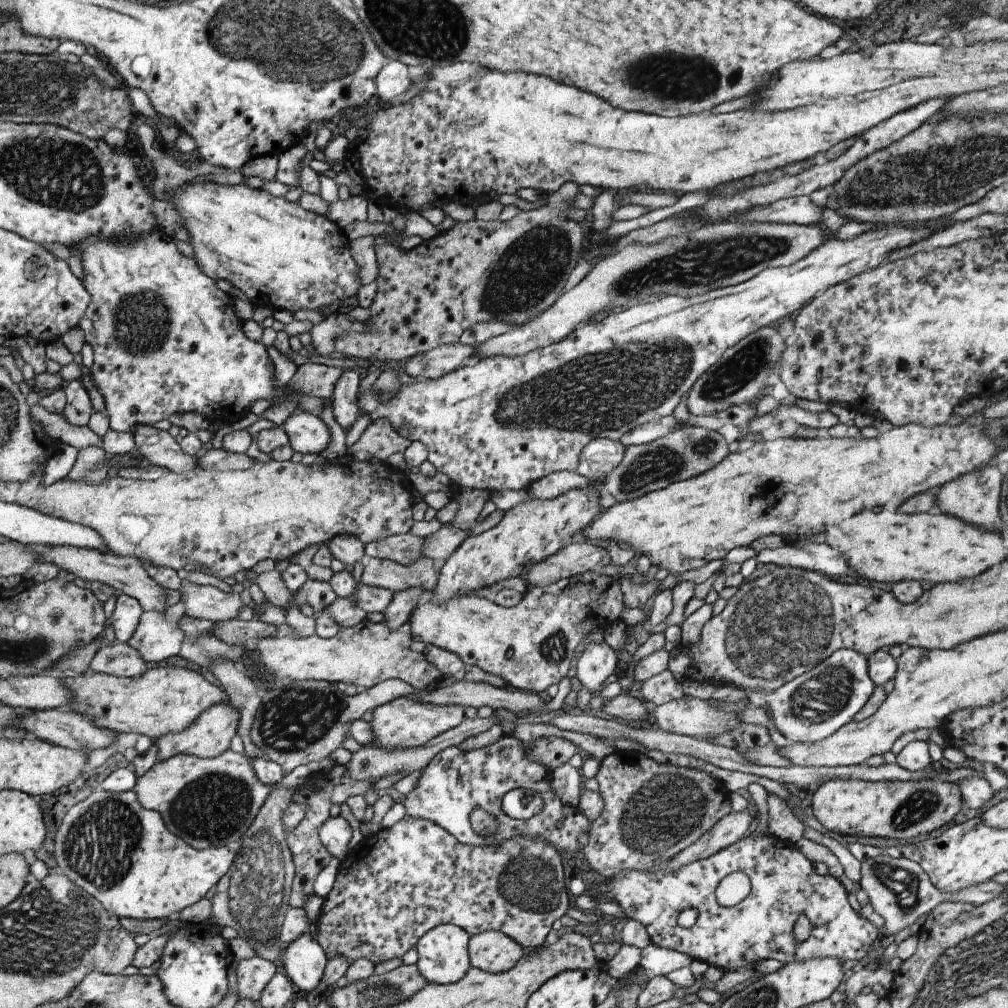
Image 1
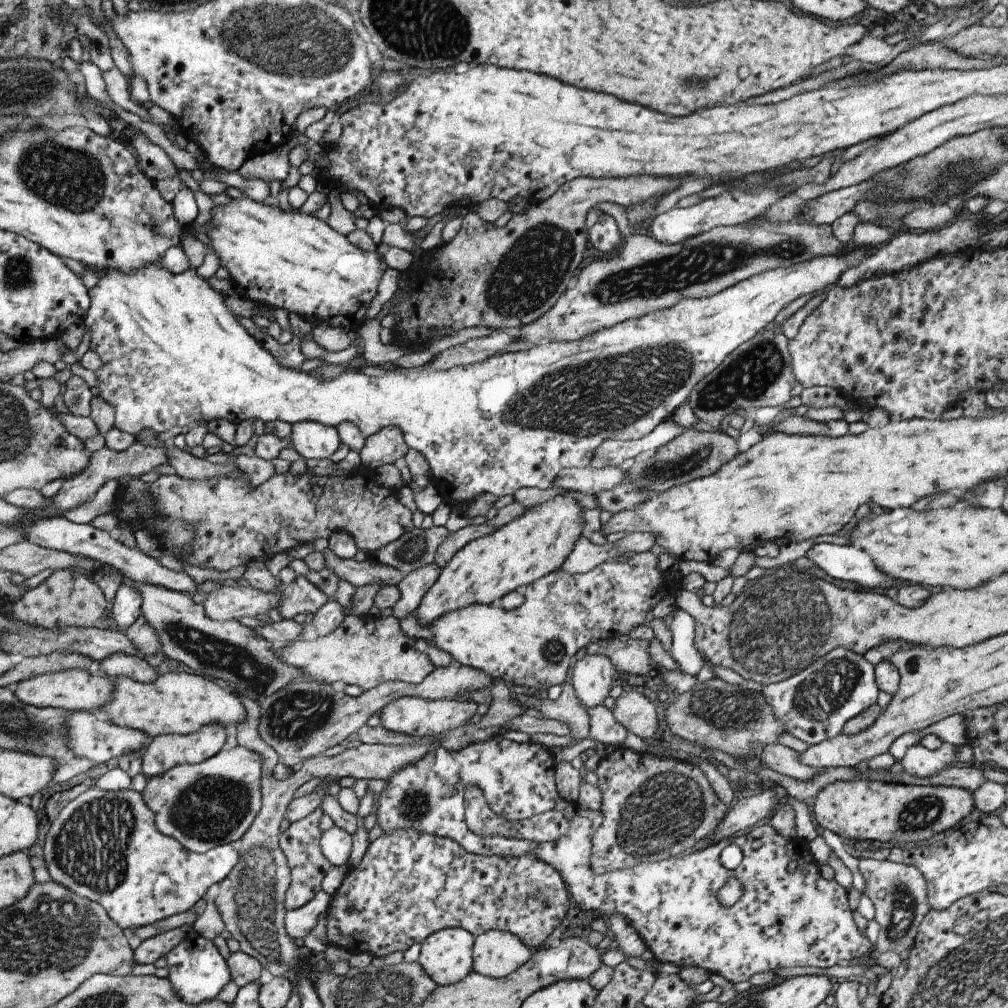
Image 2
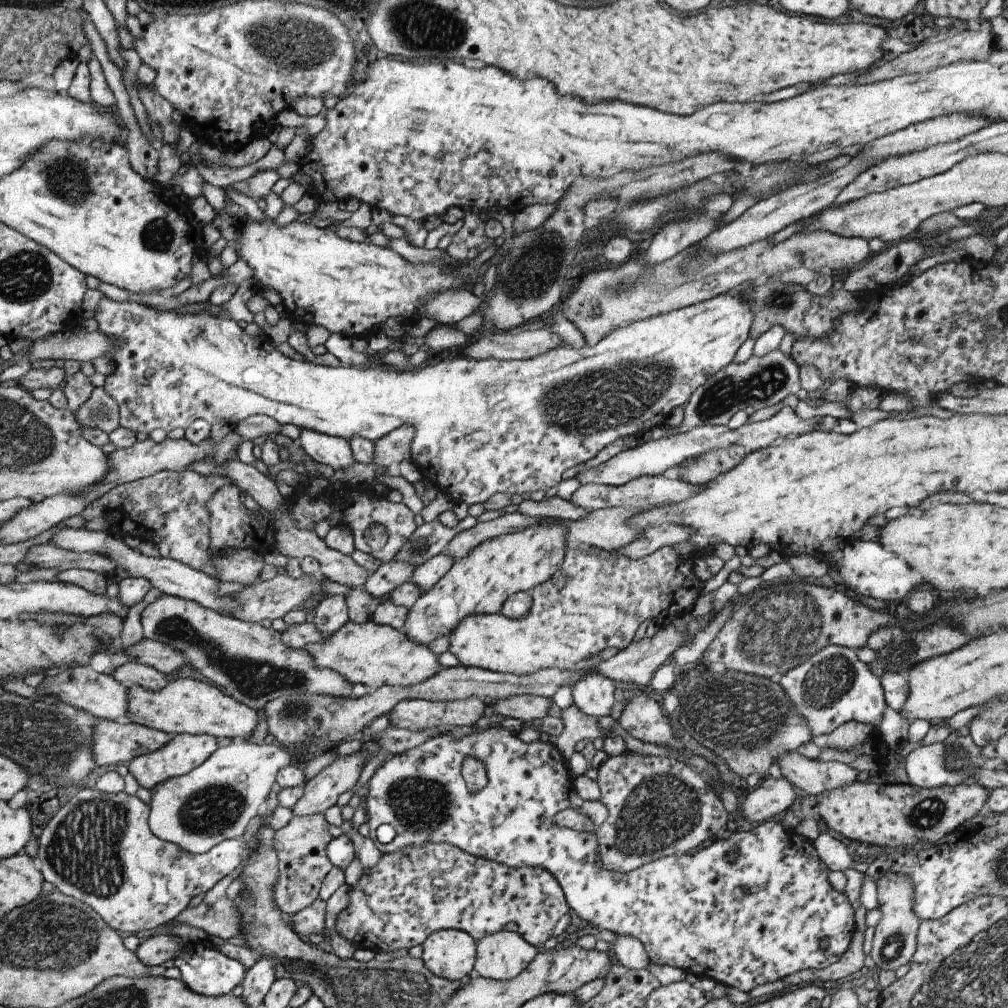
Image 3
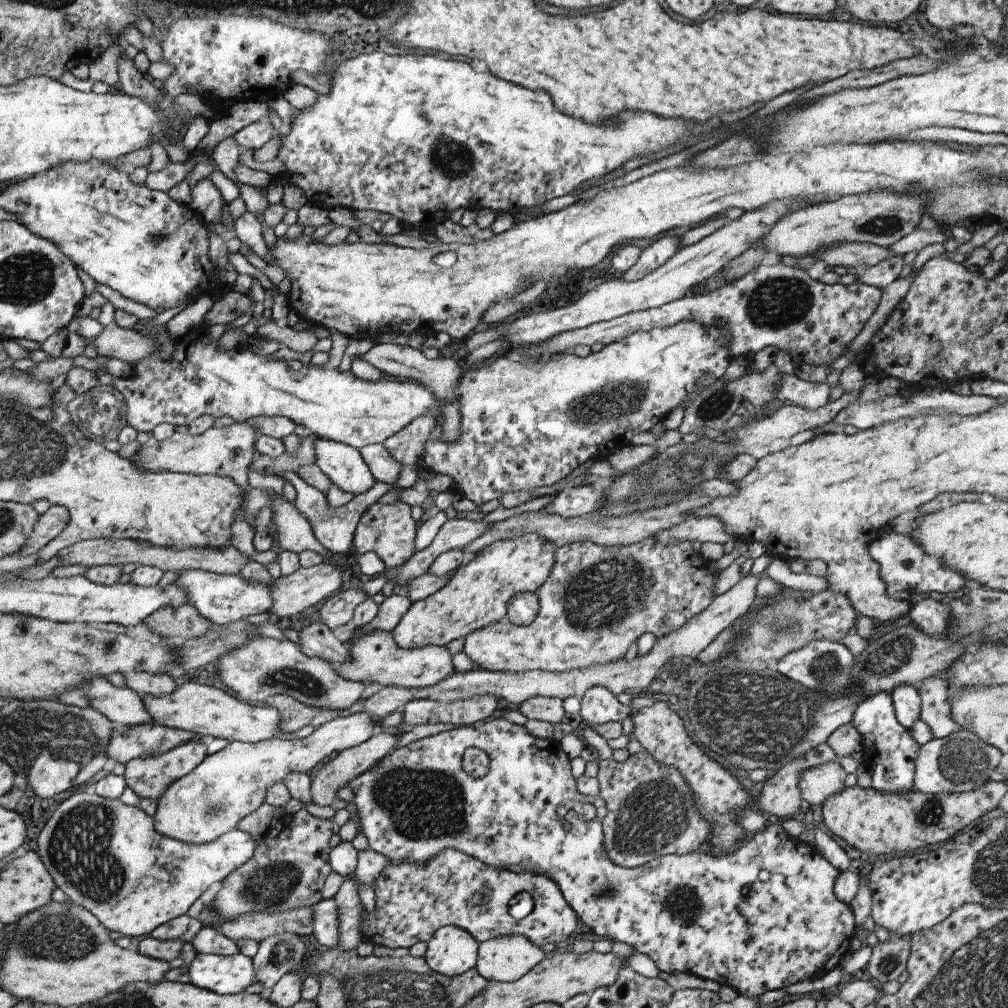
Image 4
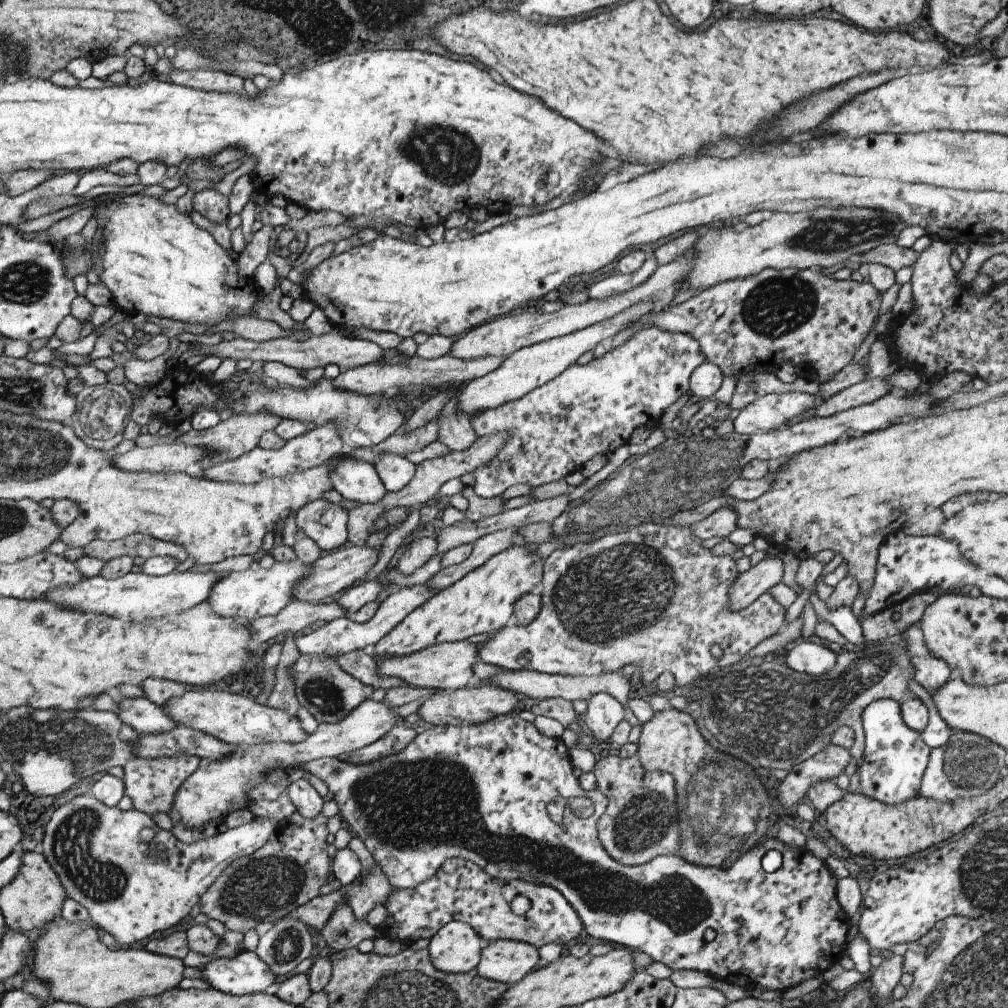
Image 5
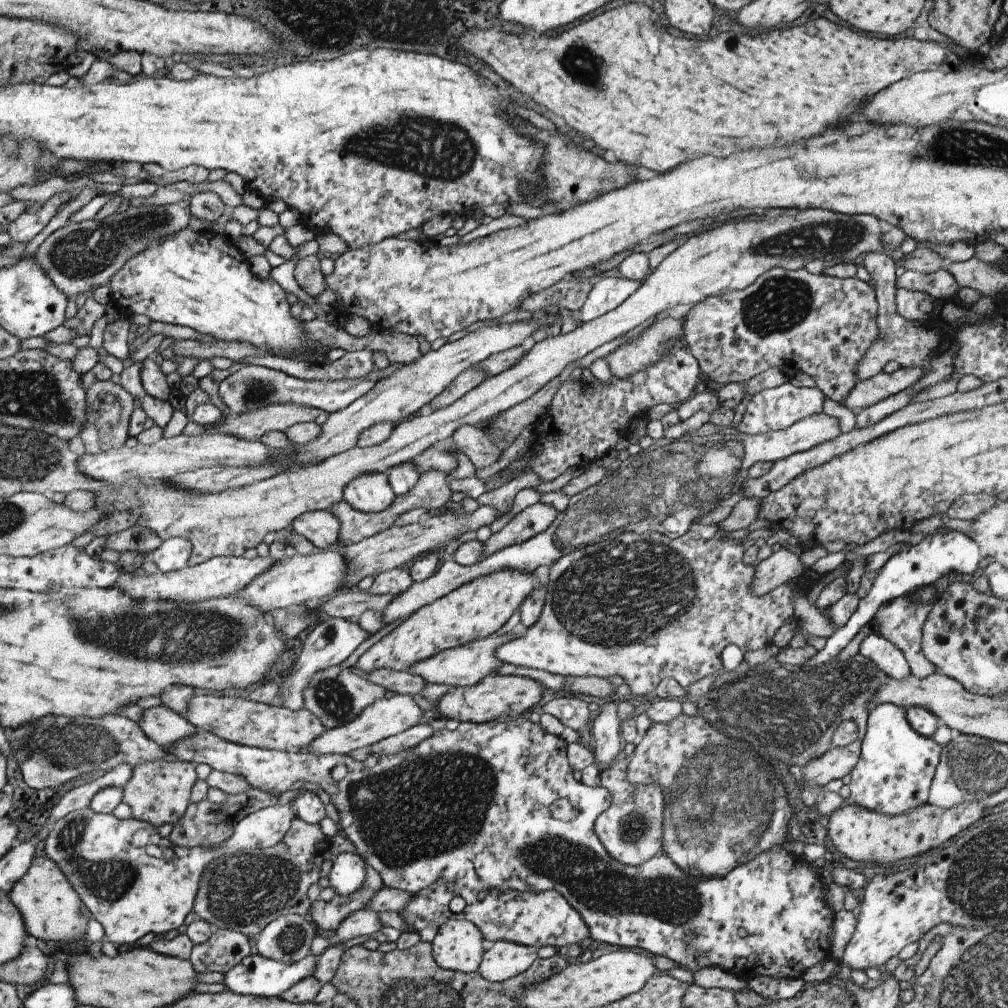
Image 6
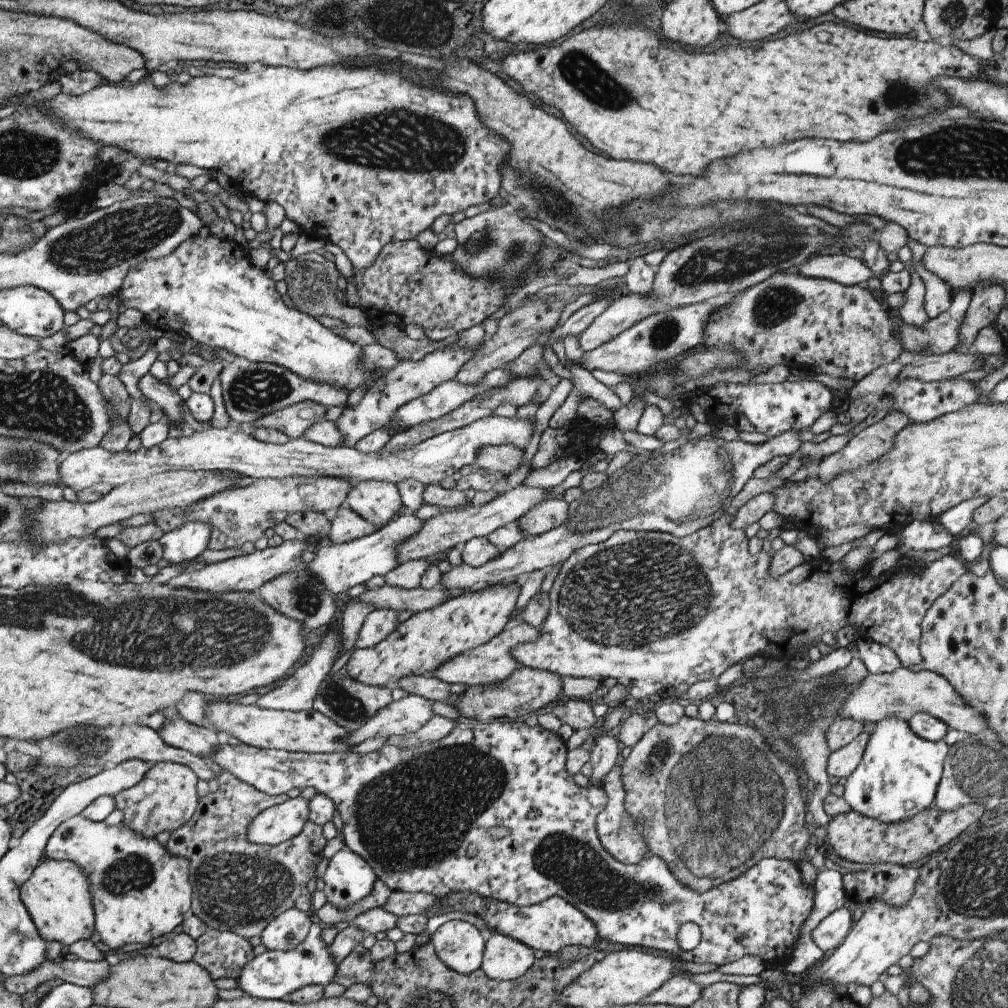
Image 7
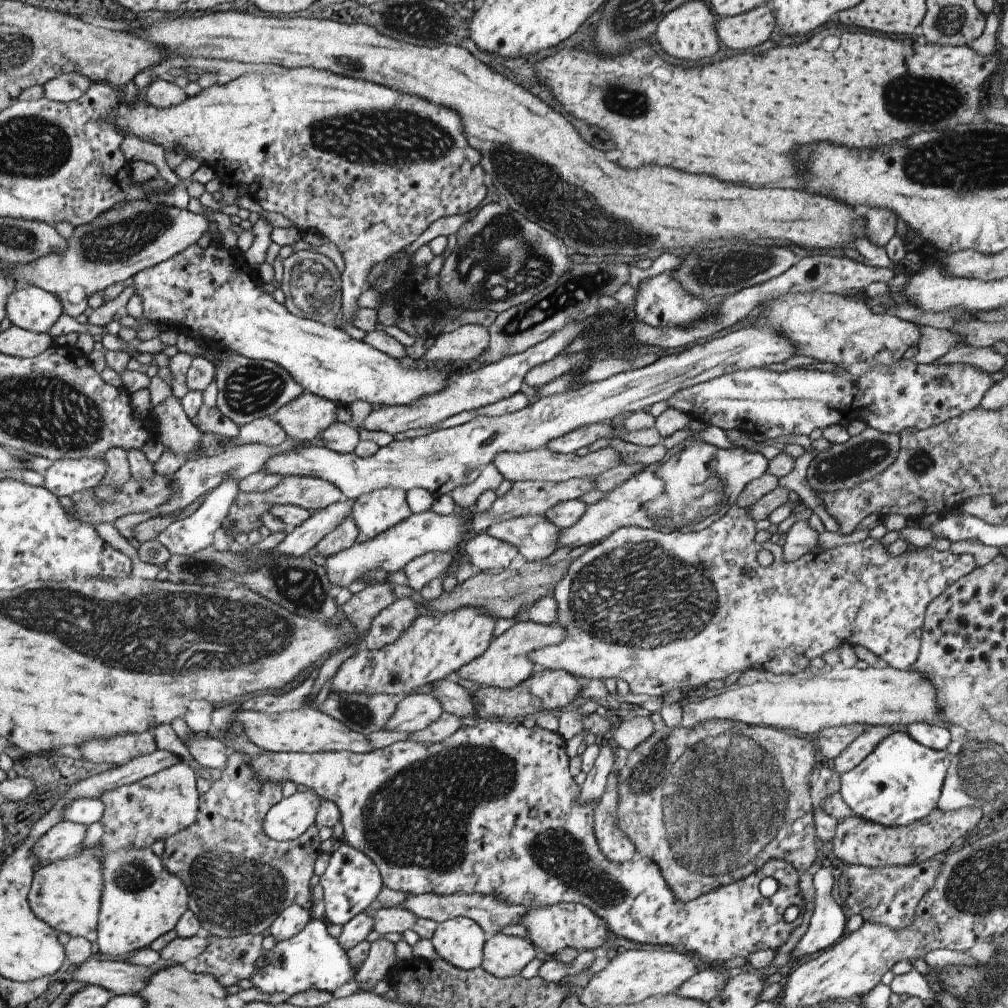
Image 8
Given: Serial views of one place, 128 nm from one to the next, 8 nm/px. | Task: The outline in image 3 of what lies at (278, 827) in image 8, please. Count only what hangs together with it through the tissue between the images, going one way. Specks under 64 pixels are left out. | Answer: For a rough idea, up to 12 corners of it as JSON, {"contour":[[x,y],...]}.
{"contour":[[79,790],[39,838],[43,878],[136,935],[248,856],[150,830],[149,804]]}

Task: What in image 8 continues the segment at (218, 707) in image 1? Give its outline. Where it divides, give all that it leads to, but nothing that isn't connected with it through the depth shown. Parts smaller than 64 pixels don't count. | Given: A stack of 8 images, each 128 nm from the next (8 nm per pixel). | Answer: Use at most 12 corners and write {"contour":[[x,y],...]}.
{"contour":[[176,764],[100,795],[100,846],[150,847],[199,809]]}

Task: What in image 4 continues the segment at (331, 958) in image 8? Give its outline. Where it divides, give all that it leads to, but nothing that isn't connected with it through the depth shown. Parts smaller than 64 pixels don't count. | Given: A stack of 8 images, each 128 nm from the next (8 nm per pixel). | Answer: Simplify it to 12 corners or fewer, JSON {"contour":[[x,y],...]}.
{"contour":[[196,952],[194,986],[241,993],[255,977],[253,959]]}

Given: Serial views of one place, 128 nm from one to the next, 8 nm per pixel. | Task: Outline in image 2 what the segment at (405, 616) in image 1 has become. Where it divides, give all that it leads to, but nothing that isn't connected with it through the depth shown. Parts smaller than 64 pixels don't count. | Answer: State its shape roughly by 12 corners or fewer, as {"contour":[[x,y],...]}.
{"contour":[[431,565],[409,572],[397,584],[400,598],[393,615],[415,613],[436,582],[441,567]]}

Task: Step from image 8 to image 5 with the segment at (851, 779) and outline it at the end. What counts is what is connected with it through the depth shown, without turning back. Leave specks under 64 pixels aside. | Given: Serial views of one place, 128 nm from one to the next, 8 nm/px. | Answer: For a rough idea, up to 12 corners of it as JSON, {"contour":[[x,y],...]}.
{"contour":[[894,699],[871,702],[860,793],[887,805],[919,794],[931,748]]}

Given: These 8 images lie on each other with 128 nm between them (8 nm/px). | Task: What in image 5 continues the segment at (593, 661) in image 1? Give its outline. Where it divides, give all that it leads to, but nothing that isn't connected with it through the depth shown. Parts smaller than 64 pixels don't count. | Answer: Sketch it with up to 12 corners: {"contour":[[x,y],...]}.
{"contour":[[611,694],[587,700],[584,722],[610,740],[625,706]]}

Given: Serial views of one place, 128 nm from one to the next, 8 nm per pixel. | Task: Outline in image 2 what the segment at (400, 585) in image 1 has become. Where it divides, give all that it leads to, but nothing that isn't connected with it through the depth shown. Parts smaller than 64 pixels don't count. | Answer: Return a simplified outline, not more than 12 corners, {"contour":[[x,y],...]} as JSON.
{"contour":[[324,551],[325,564],[355,587],[392,585],[404,578],[393,566],[338,558]]}

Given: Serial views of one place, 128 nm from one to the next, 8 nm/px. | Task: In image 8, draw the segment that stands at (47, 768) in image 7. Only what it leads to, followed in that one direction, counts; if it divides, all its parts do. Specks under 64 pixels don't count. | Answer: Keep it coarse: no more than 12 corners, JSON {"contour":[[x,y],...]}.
{"contour":[[152,730],[88,740],[82,761],[120,766],[156,752]]}

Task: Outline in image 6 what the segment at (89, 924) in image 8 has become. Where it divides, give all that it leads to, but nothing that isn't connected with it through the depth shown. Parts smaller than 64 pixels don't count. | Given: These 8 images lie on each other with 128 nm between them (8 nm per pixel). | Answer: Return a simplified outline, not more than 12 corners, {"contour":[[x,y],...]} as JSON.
{"contour":[[35,856],[9,892],[29,938],[62,946],[91,916],[61,868]]}

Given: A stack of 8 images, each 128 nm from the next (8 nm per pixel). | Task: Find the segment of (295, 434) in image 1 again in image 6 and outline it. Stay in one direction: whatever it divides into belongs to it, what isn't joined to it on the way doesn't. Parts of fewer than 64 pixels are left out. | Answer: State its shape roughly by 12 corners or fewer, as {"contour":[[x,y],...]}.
{"contour":[[364,473],[343,490],[356,510],[377,513],[395,499],[386,473]]}

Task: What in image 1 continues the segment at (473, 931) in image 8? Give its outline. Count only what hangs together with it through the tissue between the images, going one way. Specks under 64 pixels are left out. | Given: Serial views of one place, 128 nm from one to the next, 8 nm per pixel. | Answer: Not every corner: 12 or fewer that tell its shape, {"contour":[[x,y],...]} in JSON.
{"contour":[[436,926],[417,943],[427,983],[459,982],[470,970],[471,935]]}

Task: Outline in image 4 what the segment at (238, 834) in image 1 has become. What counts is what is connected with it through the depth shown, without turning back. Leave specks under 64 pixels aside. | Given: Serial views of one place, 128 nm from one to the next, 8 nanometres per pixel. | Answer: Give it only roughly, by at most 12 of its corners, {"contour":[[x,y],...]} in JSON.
{"contour":[[366,713],[310,736],[230,741],[157,802],[156,832],[203,845],[267,790],[368,740]]}

